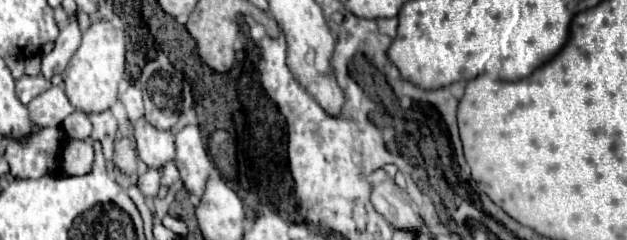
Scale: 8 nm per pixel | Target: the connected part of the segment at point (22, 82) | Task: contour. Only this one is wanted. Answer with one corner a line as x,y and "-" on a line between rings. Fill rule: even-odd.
36,75
36,77
20,77
16,81
16,95
22,103
30,103
36,95
40,95
42,91
46,91
50,85
46,83
46,79
42,75

